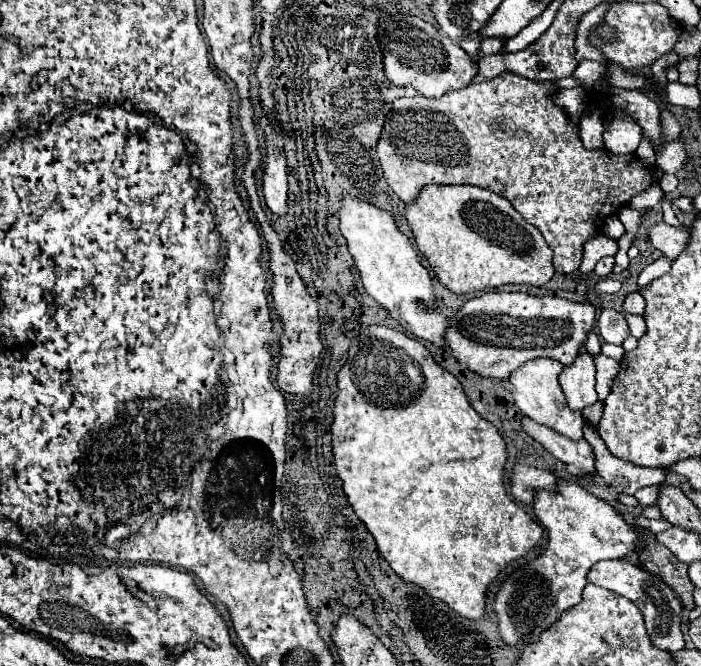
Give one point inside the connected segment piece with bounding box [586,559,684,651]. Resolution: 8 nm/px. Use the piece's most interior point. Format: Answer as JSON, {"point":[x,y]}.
{"point":[660,606]}

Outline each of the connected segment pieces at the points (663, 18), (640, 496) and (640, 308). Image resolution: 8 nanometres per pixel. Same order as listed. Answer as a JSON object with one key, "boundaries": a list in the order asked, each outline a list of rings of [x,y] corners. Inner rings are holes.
{"boundaries":[[[[624,1],[624,3],[612,5],[610,11],[606,13],[604,21],[606,21],[606,25],[618,29],[618,41],[604,43],[604,41],[598,41],[598,37],[594,37],[594,33],[590,33],[590,37],[588,37],[590,43],[600,47],[610,63],[618,63],[630,71],[650,67],[656,59],[666,55],[678,41],[680,29],[682,29],[678,25],[678,21],[674,21],[666,13],[666,9],[662,9],[662,5],[658,5],[658,3],[628,3],[628,1]]],[[[644,487],[634,495],[642,505],[650,505],[658,499],[658,487]]],[[[630,293],[622,305],[624,313],[630,315],[642,315],[644,313],[644,297],[640,293]]]]}

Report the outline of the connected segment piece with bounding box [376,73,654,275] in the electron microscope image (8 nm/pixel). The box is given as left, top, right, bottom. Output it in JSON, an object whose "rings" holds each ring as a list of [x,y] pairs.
{"rings":[[[500,73],[488,83],[468,85],[444,97],[424,97],[414,89],[406,89],[406,95],[392,103],[384,119],[380,143],[376,145],[386,185],[402,201],[412,201],[418,189],[430,183],[468,183],[490,189],[506,197],[544,235],[554,251],[554,269],[564,275],[574,273],[582,261],[582,245],[602,229],[602,221],[618,213],[636,193],[650,187],[654,179],[652,169],[644,167],[634,155],[614,155],[606,149],[586,151],[578,129],[570,127],[568,115],[548,97],[550,89],[554,89],[552,83],[538,85],[516,73]]]}

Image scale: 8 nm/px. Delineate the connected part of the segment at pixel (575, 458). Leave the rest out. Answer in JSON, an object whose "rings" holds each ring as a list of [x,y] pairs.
{"rings":[[[522,417],[522,431],[526,435],[530,435],[536,443],[540,443],[550,455],[560,459],[562,463],[572,463],[582,473],[594,473],[596,471],[592,449],[584,439],[572,441],[572,439],[556,433],[554,429],[540,425],[528,417]]]}

